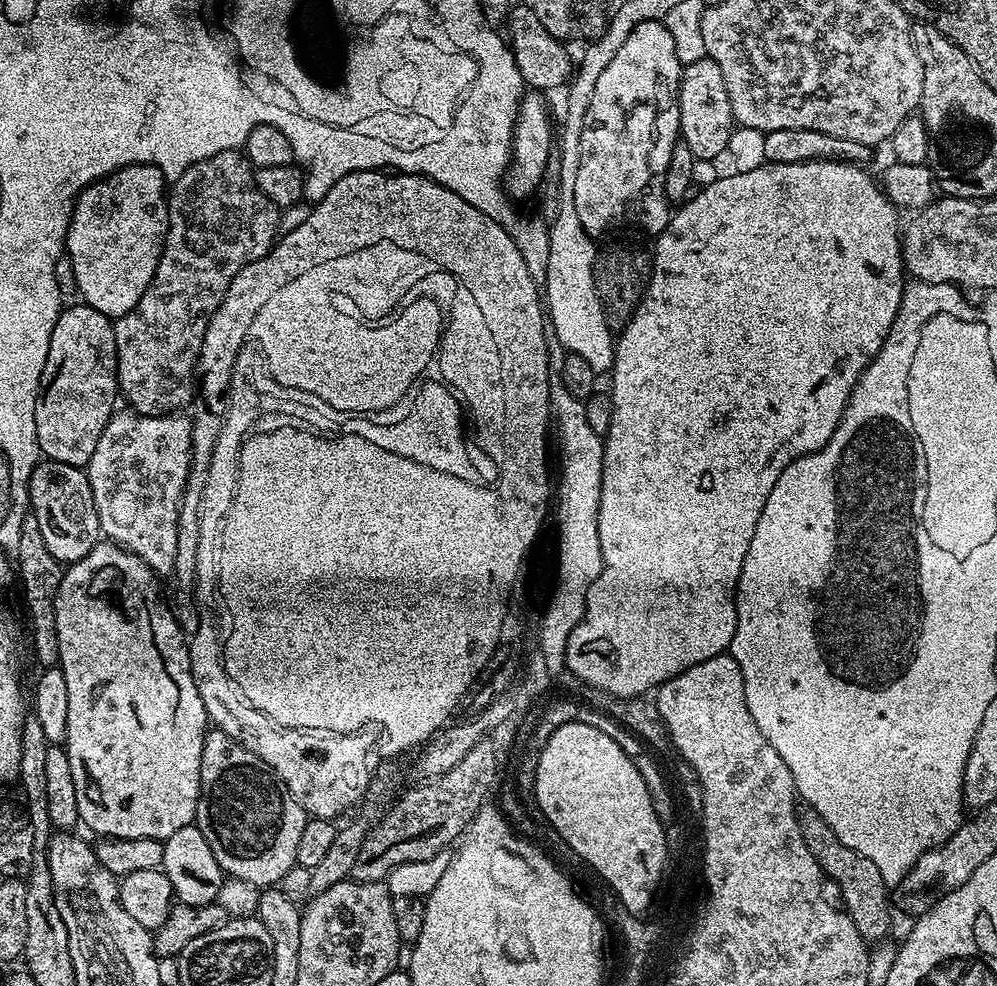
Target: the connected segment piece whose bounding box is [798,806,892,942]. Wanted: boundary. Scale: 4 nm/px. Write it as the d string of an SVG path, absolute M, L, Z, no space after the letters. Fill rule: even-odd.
M804 806L799 809L798 826L802 830L802 842L806 842L806 850L814 854L814 862L818 862L820 871L827 879L833 880L838 890L842 890L843 911L854 922L858 934L862 934L866 942L884 940L889 935L888 927L892 924L892 916L888 913L890 888L884 883L878 866L874 866L870 858L862 858L862 854L850 850L850 846L846 846L846 842L842 842L842 838L838 838L838 834L830 830L826 818L822 818L822 814L812 808Z

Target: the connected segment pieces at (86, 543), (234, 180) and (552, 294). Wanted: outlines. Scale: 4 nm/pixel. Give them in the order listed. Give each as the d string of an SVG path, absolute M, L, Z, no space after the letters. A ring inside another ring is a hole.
M41 459L28 483L28 493L30 514L38 522L38 530L42 530L42 538L46 538L46 546L56 561L67 566L86 558L102 536L87 471L57 460Z
M240 150L214 154L194 166L190 166L171 185L167 198L168 233L164 239L164 249L160 255L160 261L154 270L154 278L150 282L146 294L142 294L142 298L138 298L138 306L134 306L134 310L130 310L124 316L119 317L114 324L116 330L116 383L124 382L125 391L128 396L131 396L132 403L136 404L136 407L144 412L163 411L163 408L176 406L181 400L184 400L187 395L188 375L190 375L192 359L197 356L198 350L202 350L199 345L200 335L206 334L206 330L210 326L210 318L216 313L218 306L224 300L230 282L234 282L238 270L242 270L250 262L265 256L272 249L272 245L276 243L280 232L280 209L274 206L274 202L270 202L270 198L266 198L266 194L262 194L262 190L258 190L256 173L252 163Z
M601 40L591 41L587 45L584 57L578 60L578 67L567 85L568 105L564 108L564 125L559 125L558 135L554 140L554 148L561 160L561 189L558 192L558 216L551 222L548 237L550 248L546 252L548 269L544 276L548 279L546 288L546 316L552 322L558 341L567 353L578 354L578 358L586 358L597 374L604 374L611 369L614 355L614 332L610 321L604 314L600 299L594 286L592 267L598 251L593 237L578 219L578 210L574 210L574 182L578 178L578 162L582 150L582 126L586 122L586 110L590 106L590 98L594 94L594 86L598 86L598 77L614 54L618 54L616 44L608 44ZM609 328L609 329L608 329Z

